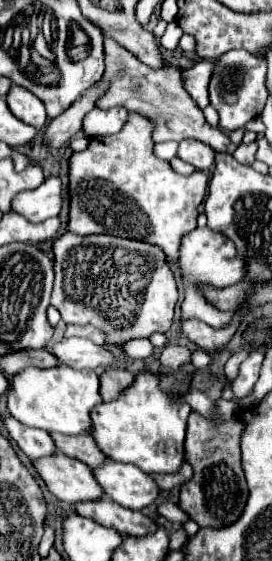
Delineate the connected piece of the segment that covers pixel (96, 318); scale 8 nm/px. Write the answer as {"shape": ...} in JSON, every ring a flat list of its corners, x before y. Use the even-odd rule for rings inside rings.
{"shape":[[67,232,55,240,53,254,55,286,51,306,59,310,63,322,99,328,109,348,171,328,177,284,167,266,167,256,157,246,107,234,79,236],[141,258,145,258,145,264,139,264]]}

